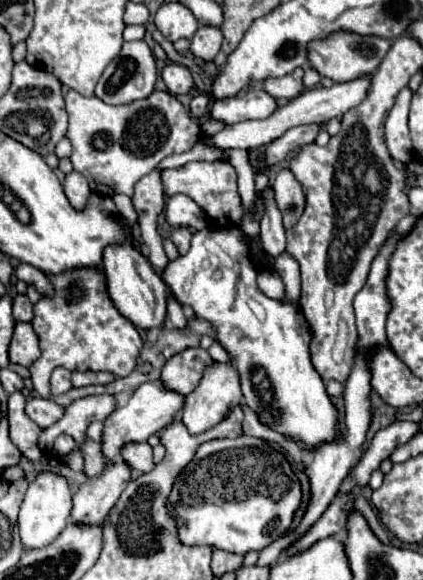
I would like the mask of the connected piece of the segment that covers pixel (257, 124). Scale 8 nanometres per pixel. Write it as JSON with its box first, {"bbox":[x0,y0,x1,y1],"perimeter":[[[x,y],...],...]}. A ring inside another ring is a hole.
{"bbox":[212,76,370,150],"perimeter":[[[360,76],[350,82],[334,84],[332,88],[312,88],[302,92],[298,98],[288,102],[286,106],[280,106],[270,118],[264,120],[254,120],[254,122],[236,122],[234,126],[226,126],[222,132],[212,136],[212,144],[220,150],[230,150],[230,148],[244,148],[244,150],[254,150],[272,144],[278,140],[288,128],[300,126],[300,124],[310,124],[310,122],[328,122],[332,118],[342,118],[350,108],[358,106],[370,90],[370,76]]]}

